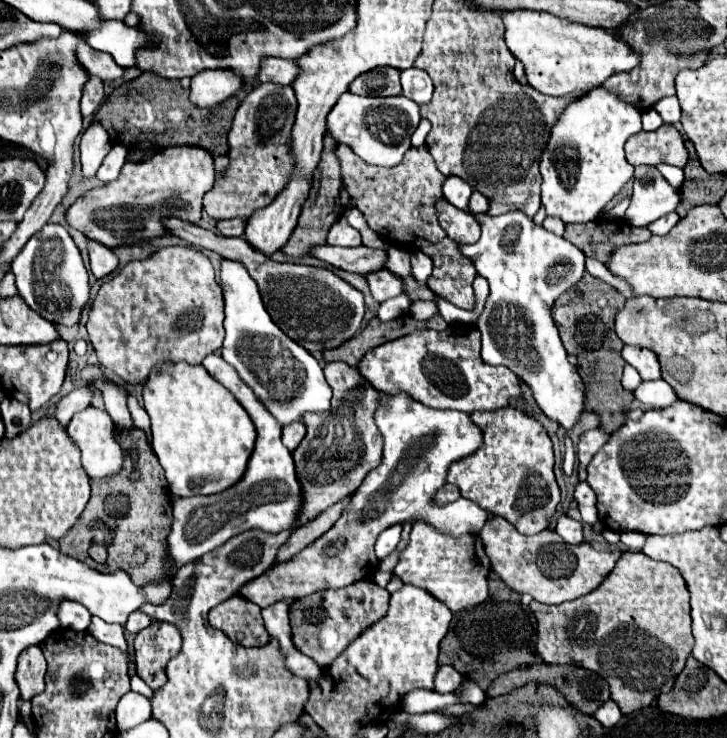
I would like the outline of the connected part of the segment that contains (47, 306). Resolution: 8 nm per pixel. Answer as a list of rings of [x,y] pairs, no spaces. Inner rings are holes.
[[[46,223],[24,249],[14,257],[12,271],[16,275],[16,287],[30,309],[48,319],[54,325],[72,327],[80,323],[82,309],[90,299],[88,271],[82,261],[80,249],[68,235],[64,225]]]

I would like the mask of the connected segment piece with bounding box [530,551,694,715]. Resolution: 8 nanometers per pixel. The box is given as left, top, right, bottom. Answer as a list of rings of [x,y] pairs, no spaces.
[[[624,551],[612,573],[586,597],[562,605],[532,601],[530,609],[538,623],[536,649],[544,663],[574,663],[588,671],[596,671],[608,681],[610,695],[624,715],[644,709],[658,699],[658,695],[668,693],[694,645],[684,579],[672,565],[648,559],[640,551]]]

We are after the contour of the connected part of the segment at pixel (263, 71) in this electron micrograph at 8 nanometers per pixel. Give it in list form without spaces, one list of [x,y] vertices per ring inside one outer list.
[[[268,57],[264,65],[260,65],[260,81],[276,83],[276,85],[292,85],[298,75],[298,67],[294,61],[284,61],[276,57]]]

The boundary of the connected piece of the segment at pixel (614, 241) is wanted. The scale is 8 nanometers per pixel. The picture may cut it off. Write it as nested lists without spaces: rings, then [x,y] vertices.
[[[594,219],[590,223],[566,225],[563,236],[572,245],[576,245],[586,257],[604,261],[604,259],[608,259],[608,255],[614,247],[646,241],[652,237],[652,233],[646,227],[636,229],[636,227],[628,225],[628,221],[624,221],[624,219],[618,219],[618,221]]]

